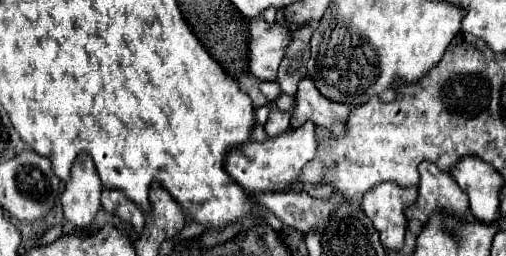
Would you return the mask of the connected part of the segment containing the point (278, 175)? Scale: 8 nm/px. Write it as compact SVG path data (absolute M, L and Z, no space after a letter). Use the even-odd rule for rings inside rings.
M305 123L303 127L289 129L275 139L265 139L263 143L249 141L233 147L225 157L225 171L235 183L239 183L247 191L283 191L297 181L305 163L315 157L315 149L315 125Z

